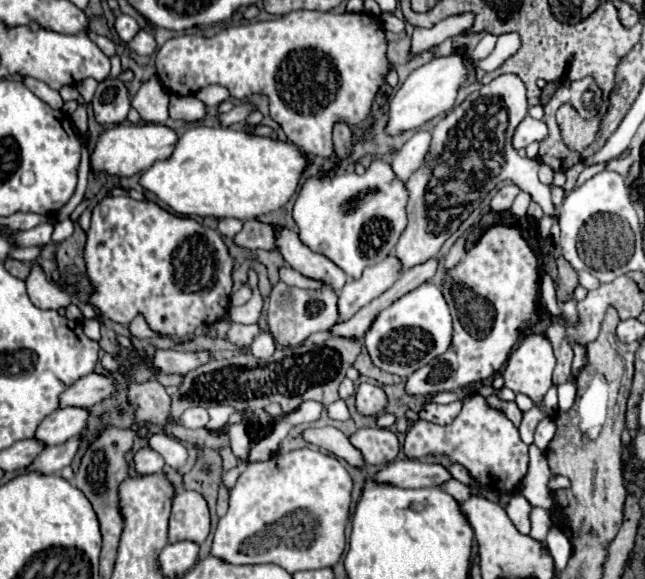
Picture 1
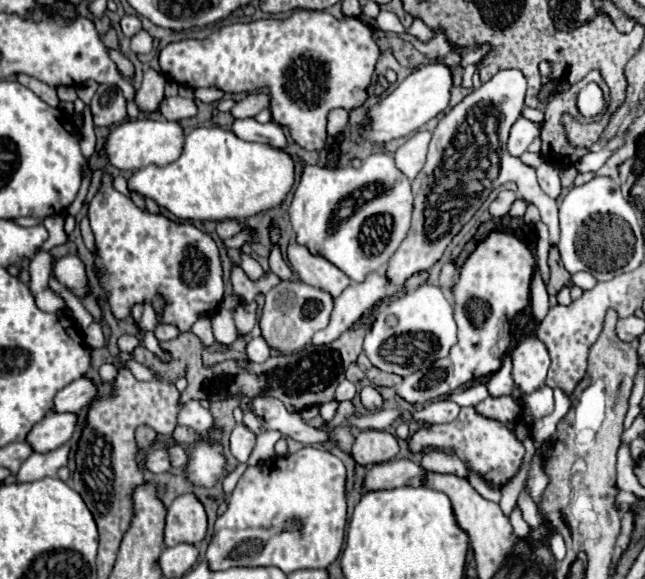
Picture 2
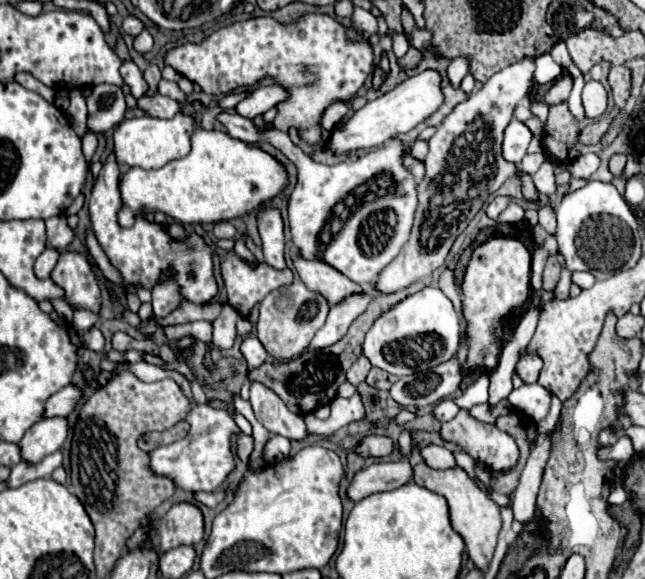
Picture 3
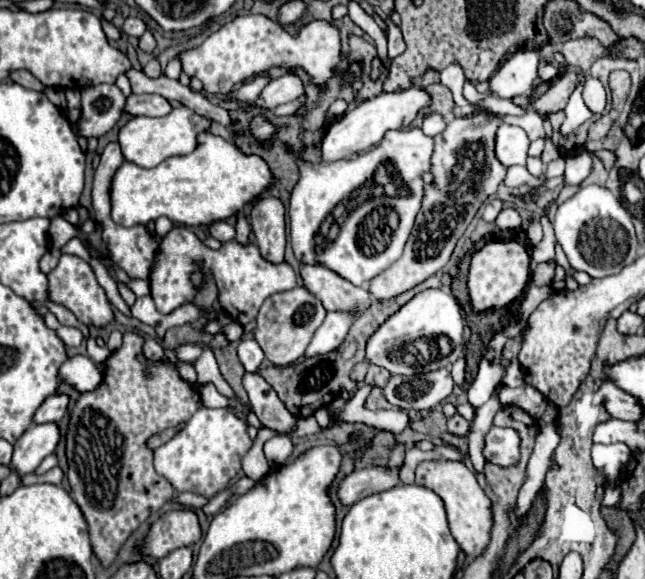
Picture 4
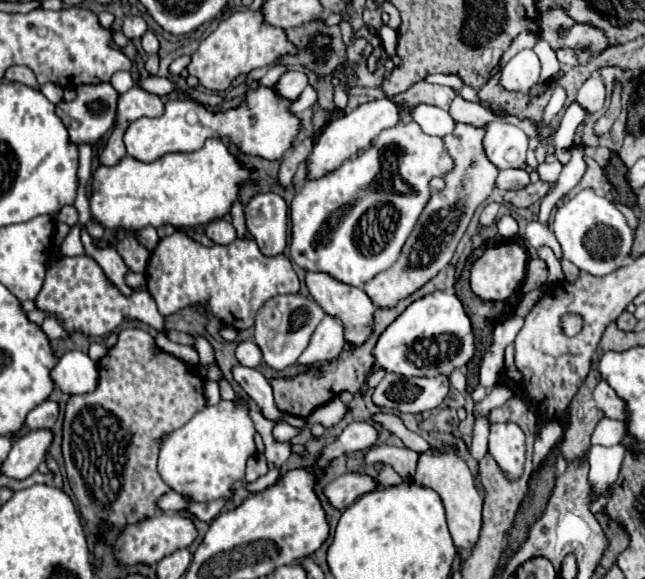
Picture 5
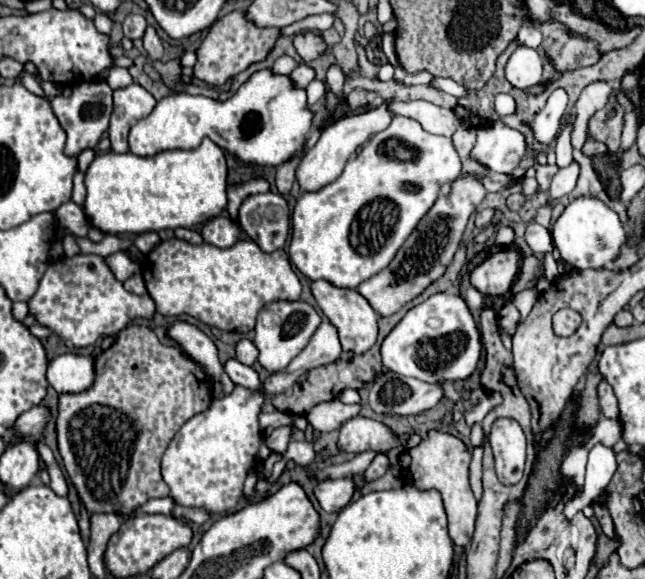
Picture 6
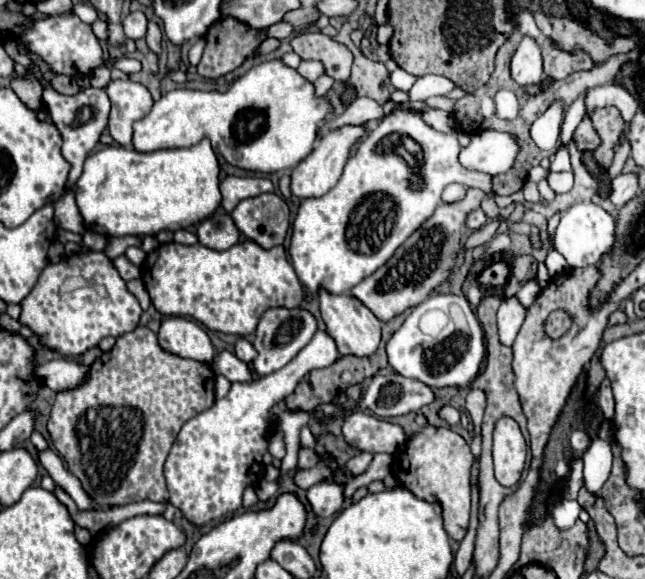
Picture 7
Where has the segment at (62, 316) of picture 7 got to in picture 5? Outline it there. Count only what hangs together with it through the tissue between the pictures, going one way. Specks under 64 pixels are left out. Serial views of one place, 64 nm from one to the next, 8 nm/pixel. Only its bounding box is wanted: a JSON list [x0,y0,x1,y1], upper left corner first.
[36,256,198,366]

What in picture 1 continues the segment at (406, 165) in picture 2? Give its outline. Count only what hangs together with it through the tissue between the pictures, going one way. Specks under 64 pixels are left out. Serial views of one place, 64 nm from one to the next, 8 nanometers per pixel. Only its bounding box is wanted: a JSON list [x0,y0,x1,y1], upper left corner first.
[392,130,430,180]

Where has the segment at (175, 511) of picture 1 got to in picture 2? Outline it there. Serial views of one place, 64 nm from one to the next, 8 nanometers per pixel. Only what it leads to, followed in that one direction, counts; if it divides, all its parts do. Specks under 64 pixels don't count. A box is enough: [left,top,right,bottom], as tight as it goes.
[164,494,206,544]

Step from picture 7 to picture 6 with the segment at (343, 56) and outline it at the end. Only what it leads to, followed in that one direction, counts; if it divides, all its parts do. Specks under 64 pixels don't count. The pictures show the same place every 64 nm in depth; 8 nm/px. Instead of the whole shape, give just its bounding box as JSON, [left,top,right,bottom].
[294,32,346,98]

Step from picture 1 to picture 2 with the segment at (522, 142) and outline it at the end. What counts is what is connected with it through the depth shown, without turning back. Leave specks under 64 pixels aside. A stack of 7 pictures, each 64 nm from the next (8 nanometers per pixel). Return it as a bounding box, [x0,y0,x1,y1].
[508,118,540,158]

